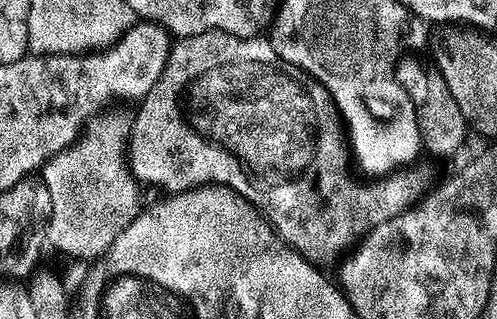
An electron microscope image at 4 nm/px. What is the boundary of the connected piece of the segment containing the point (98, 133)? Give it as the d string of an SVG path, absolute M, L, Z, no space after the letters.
M93 123L75 144L48 160L42 169L52 203L47 243L64 256L87 262L103 257L114 238L132 224L142 208L137 181L130 175L124 159L125 129L100 123Z

